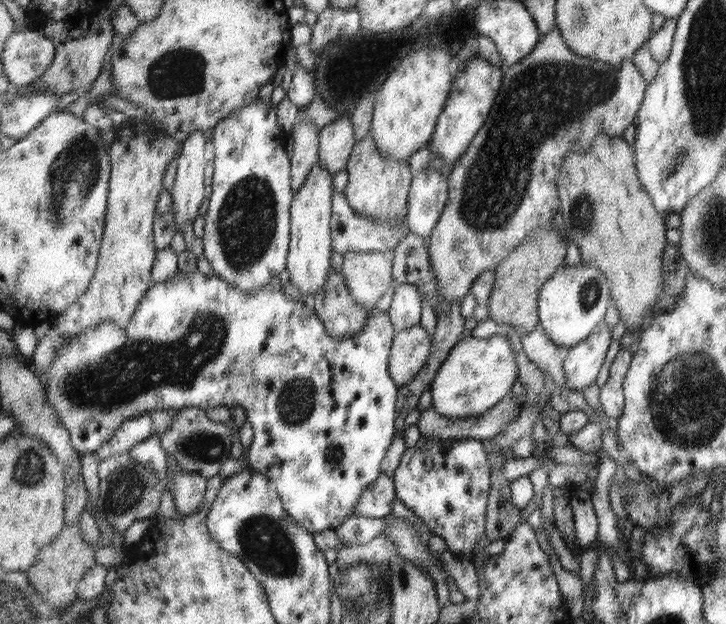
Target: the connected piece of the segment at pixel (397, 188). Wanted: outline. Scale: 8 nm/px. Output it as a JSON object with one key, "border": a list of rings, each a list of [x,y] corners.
{"border":[[[373,133],[361,141],[357,141],[348,162],[348,183],[343,191],[347,195],[351,206],[358,214],[363,214],[374,220],[385,220],[382,224],[388,224],[390,220],[402,218],[408,214],[410,188],[412,186],[413,172],[409,159],[397,160],[385,157],[377,141],[373,139]]]}

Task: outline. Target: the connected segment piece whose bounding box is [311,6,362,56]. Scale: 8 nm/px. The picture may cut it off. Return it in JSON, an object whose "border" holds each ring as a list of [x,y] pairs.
{"border":[[[327,8],[318,14],[318,20],[313,27],[313,40],[311,49],[317,54],[333,40],[341,37],[354,37],[361,30],[362,15],[356,8],[340,10],[340,8]]]}

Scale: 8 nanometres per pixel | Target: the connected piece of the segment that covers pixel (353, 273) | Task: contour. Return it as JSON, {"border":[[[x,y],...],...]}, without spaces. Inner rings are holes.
{"border":[[[349,252],[344,255],[342,273],[355,297],[363,307],[376,308],[387,289],[394,282],[392,252]]]}

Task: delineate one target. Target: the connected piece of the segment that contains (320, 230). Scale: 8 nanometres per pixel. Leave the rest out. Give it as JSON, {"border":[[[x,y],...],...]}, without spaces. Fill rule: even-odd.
{"border":[[[321,163],[315,164],[303,187],[294,193],[292,202],[292,236],[287,270],[293,283],[293,289],[301,292],[302,298],[317,296],[327,283],[331,270],[331,249],[333,237],[331,222],[334,220],[333,173],[323,167]]]}

